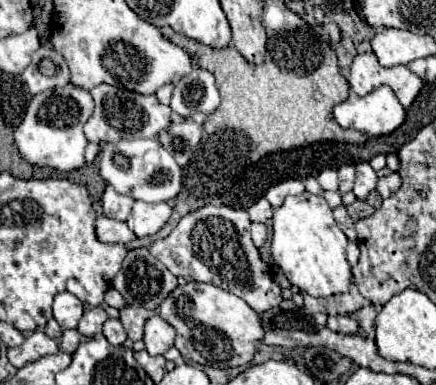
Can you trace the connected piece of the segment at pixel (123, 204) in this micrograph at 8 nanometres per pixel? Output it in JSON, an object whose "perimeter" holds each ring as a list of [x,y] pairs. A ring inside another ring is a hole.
{"perimeter":[[[106,187],[104,195],[102,195],[102,207],[104,207],[104,215],[118,219],[118,221],[126,221],[130,217],[132,211],[132,203],[134,199],[128,195],[120,195],[114,191],[114,187]]]}

